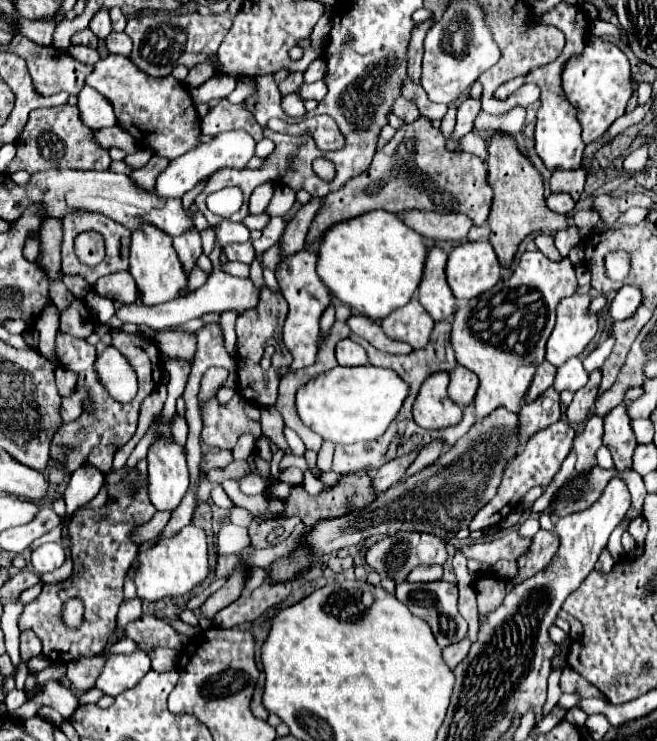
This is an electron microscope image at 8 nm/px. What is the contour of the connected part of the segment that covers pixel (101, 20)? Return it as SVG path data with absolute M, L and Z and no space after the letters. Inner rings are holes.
M100 10L92 22L90 22L90 30L98 36L98 40L106 40L108 34L112 32L112 26L110 26L110 16L106 10Z

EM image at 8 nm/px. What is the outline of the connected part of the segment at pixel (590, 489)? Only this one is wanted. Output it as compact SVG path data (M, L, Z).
M598 466L588 470L588 474L574 474L574 480L564 484L560 488L560 494L554 496L550 504L552 506L550 516L564 518L568 514L586 510L588 506L592 506L592 502L600 498L612 476L614 476L612 470L604 470Z

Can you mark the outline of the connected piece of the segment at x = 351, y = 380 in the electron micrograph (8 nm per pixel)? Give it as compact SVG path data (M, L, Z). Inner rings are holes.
M372 364L344 368L336 366L304 384L296 394L296 410L300 420L334 444L354 444L376 440L386 432L390 422L398 416L410 386L388 368Z

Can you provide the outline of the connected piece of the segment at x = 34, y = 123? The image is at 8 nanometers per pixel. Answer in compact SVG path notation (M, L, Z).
M56 106L56 108L38 108L32 110L28 124L22 136L16 142L18 154L6 166L8 174L18 170L26 170L30 174L50 170L50 168L70 168L70 170L108 170L110 154L102 148L96 138L94 130L90 130L82 120L78 106Z

